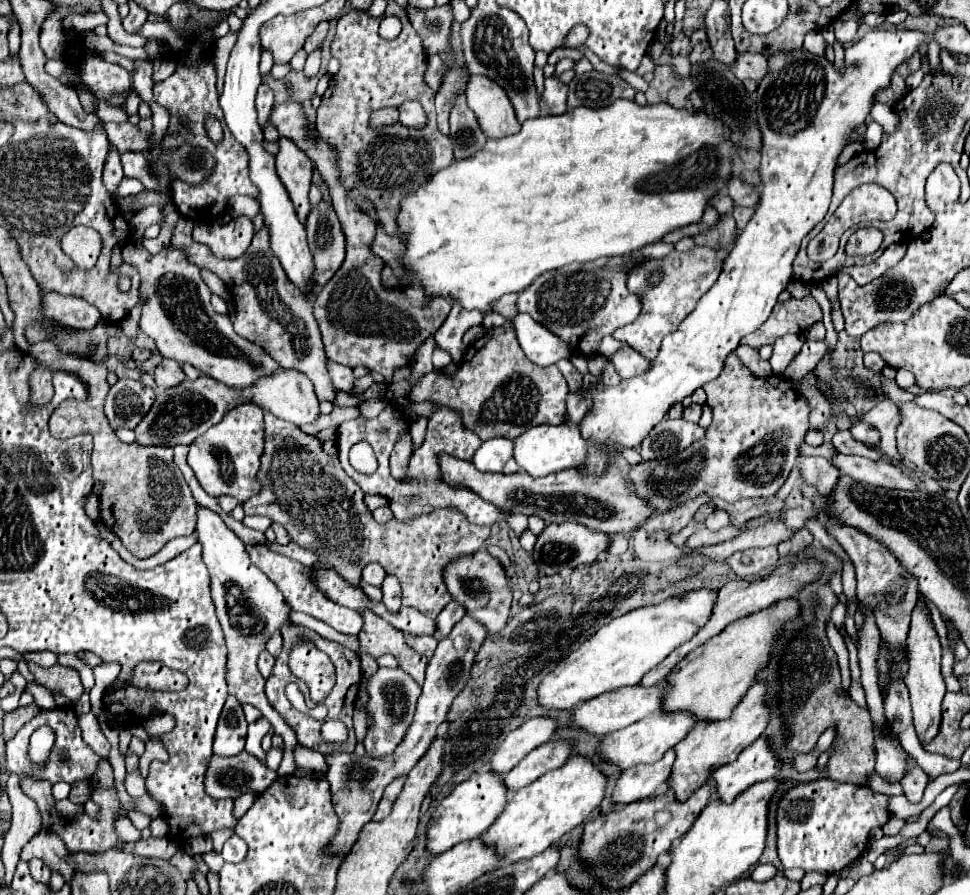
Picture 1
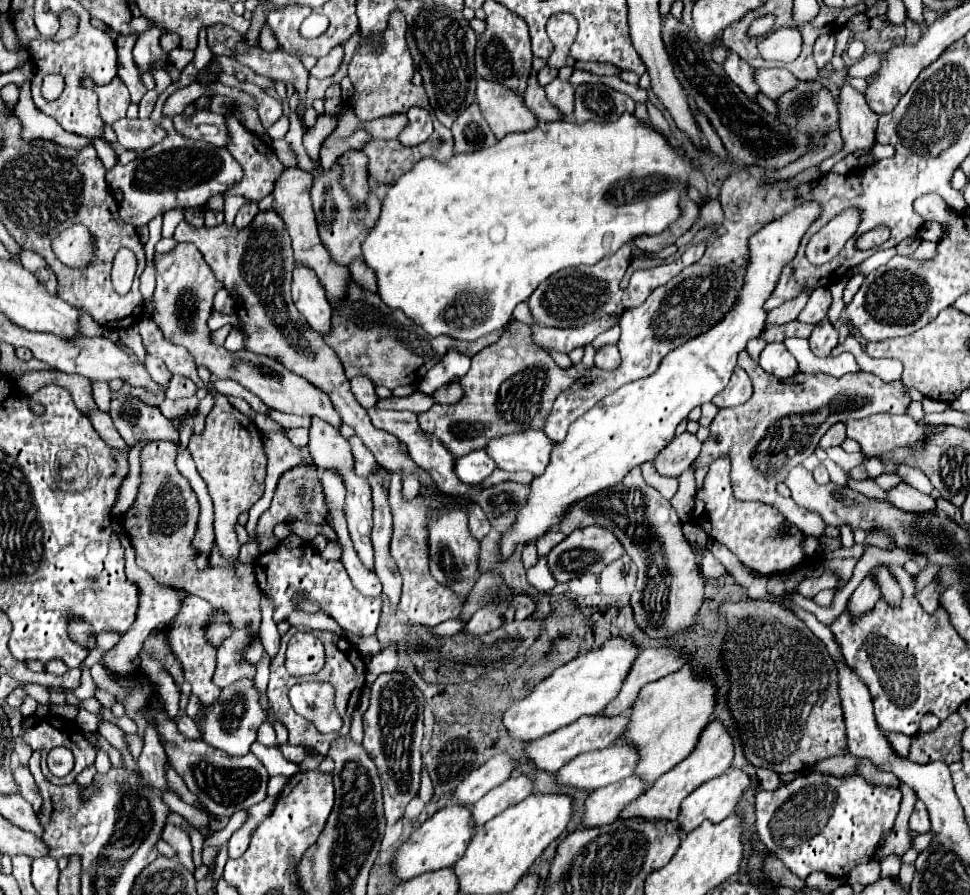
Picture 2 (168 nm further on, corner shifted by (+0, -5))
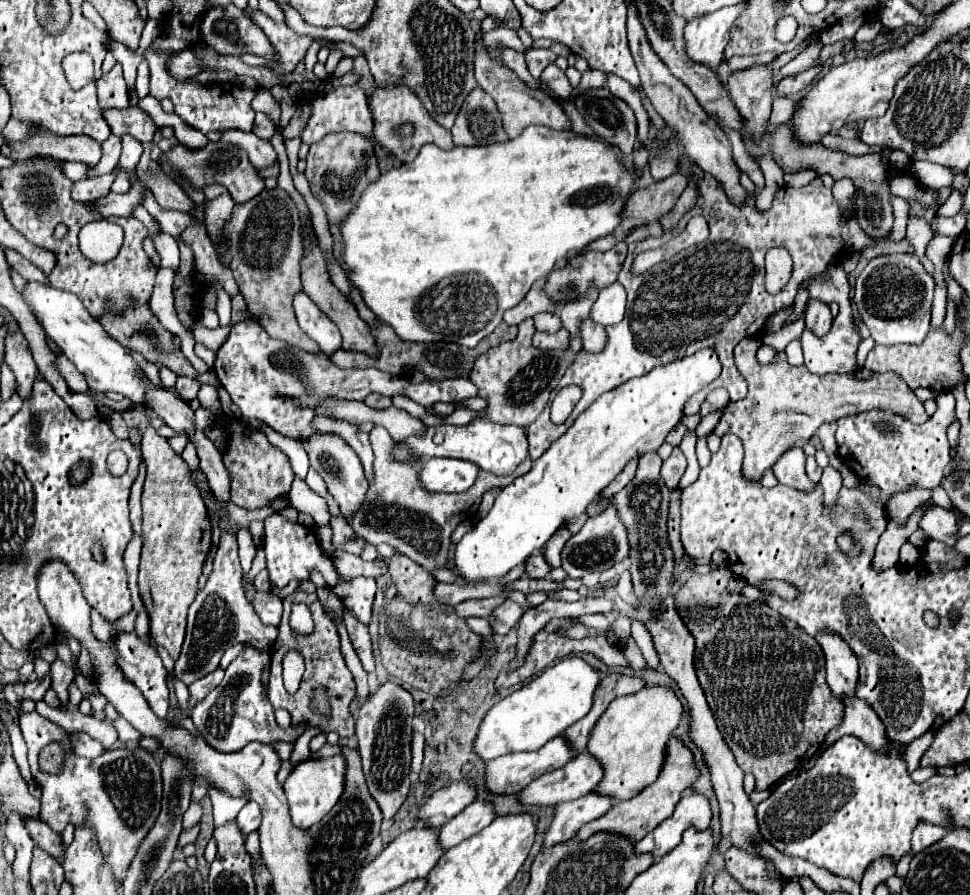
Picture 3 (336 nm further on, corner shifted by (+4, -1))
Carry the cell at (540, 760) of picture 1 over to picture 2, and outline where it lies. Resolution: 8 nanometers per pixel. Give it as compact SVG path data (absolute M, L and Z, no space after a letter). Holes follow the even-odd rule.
M520 774L516 778L514 776L508 778L506 782L502 782L494 790L490 790L486 796L482 796L480 802L474 804L474 808L472 808L474 824L482 826L484 822L494 818L496 814L504 812L508 806L528 798L532 794L532 788L534 788L534 780L526 774Z

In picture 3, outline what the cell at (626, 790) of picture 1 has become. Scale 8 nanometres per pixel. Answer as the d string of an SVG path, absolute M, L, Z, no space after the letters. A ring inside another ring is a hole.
M590 792L584 798L570 800L570 802L556 806L554 818L544 832L544 846L552 848L556 844L568 842L576 834L576 830L580 830L580 826L606 814L614 802L616 800L612 798L604 798L604 796Z

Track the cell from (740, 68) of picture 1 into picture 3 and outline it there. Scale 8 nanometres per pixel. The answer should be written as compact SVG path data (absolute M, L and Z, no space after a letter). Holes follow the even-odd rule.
M810 68L810 70L802 72L802 74L788 76L788 78L784 78L784 80L776 86L776 90L778 90L780 94L784 94L784 96L798 94L800 90L804 90L804 88L814 80L814 76L816 76L816 74L818 74L818 72L816 72L816 68Z

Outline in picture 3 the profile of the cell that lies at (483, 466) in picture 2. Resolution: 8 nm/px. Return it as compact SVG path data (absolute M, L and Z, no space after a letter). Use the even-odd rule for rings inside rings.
M430 458L424 462L418 480L426 492L464 492L478 476L476 466L454 458Z

